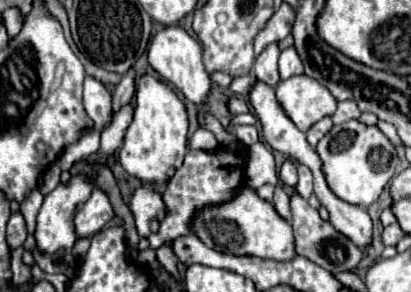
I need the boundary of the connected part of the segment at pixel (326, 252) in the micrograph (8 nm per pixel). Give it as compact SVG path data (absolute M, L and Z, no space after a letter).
M292 193L290 197L290 211L292 211L292 219L290 225L294 229L294 239L296 239L296 253L314 261L316 265L324 267L330 273L338 273L338 271L354 271L354 267L360 263L362 259L362 251L344 235L340 235L328 221L322 221L318 215L318 209L310 207L306 199L300 199L300 193Z

